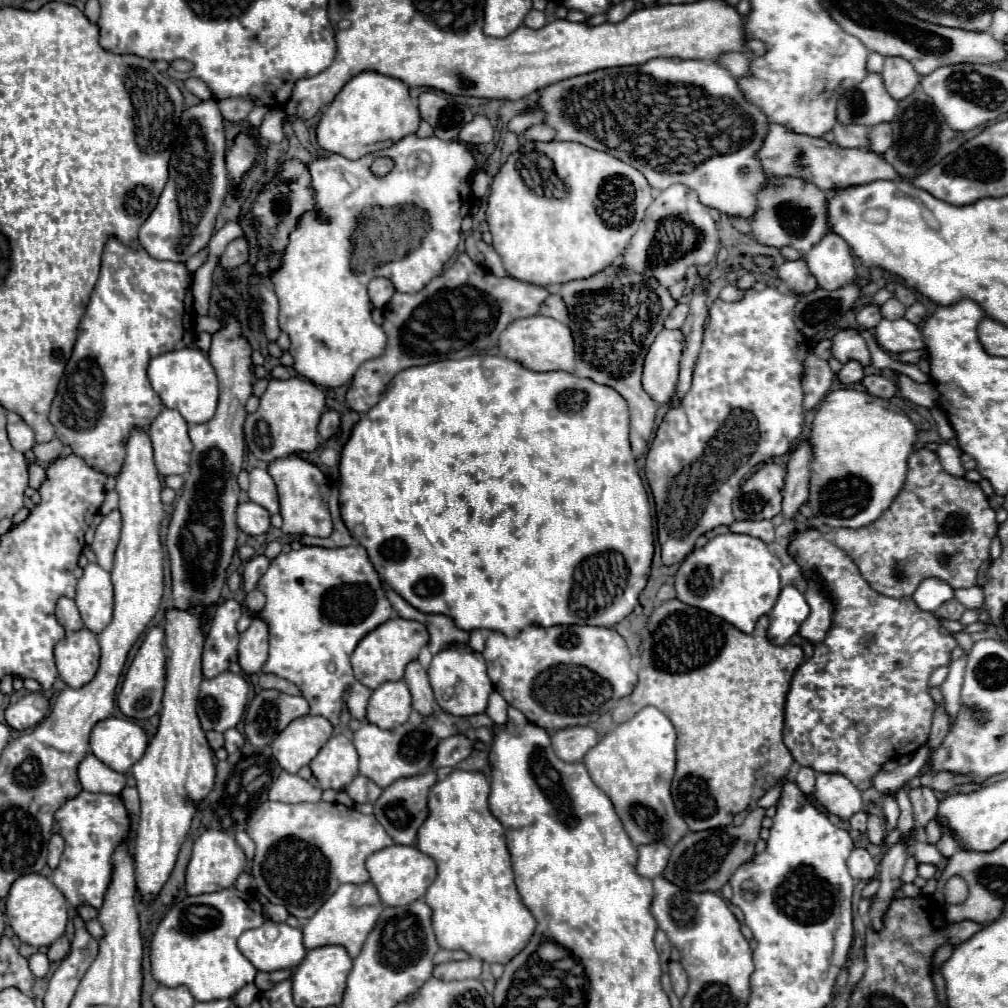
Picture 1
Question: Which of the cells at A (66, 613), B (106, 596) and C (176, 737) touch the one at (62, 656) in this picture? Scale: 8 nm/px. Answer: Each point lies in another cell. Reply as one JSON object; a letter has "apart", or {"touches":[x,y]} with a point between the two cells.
{"A":{"touches":[75,630]},"B":{"touches":[90,630]},"C":"apart"}

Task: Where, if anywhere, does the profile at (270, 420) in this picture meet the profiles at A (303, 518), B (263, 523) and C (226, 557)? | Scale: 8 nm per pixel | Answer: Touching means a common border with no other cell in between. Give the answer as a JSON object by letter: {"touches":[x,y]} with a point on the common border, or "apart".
{"A":{"touches":[281,457]},"B":"apart","C":{"touches":[243,434]}}

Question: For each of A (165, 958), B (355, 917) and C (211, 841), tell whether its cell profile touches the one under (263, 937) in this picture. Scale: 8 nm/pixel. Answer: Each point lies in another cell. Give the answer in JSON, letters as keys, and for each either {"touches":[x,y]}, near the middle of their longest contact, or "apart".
{"A":{"touches":[240,949]},"B":{"touches":[302,939]},"C":"apart"}

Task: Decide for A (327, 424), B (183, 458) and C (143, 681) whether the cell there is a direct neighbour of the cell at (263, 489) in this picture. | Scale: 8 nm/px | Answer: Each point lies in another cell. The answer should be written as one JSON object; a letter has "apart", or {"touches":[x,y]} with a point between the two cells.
{"A":"apart","B":"apart","C":"apart"}

